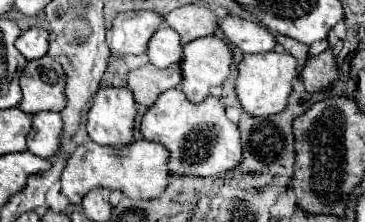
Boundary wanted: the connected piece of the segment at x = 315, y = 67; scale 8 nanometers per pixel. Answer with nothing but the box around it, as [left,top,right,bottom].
[300,47,338,93]

